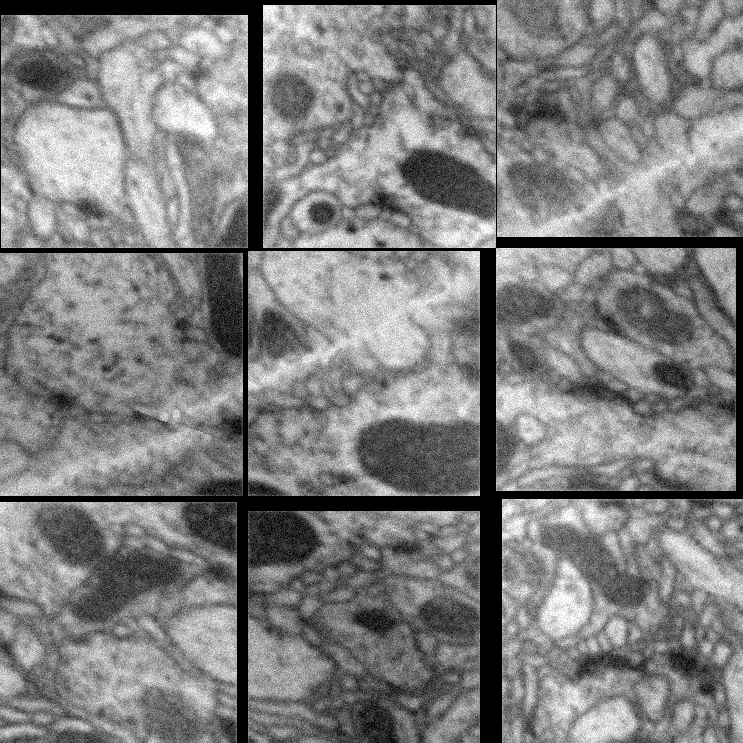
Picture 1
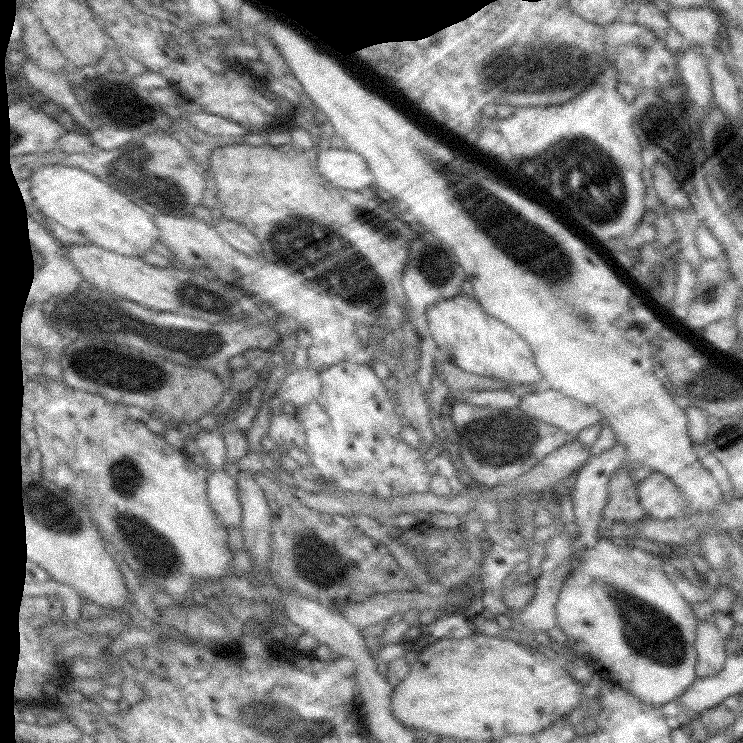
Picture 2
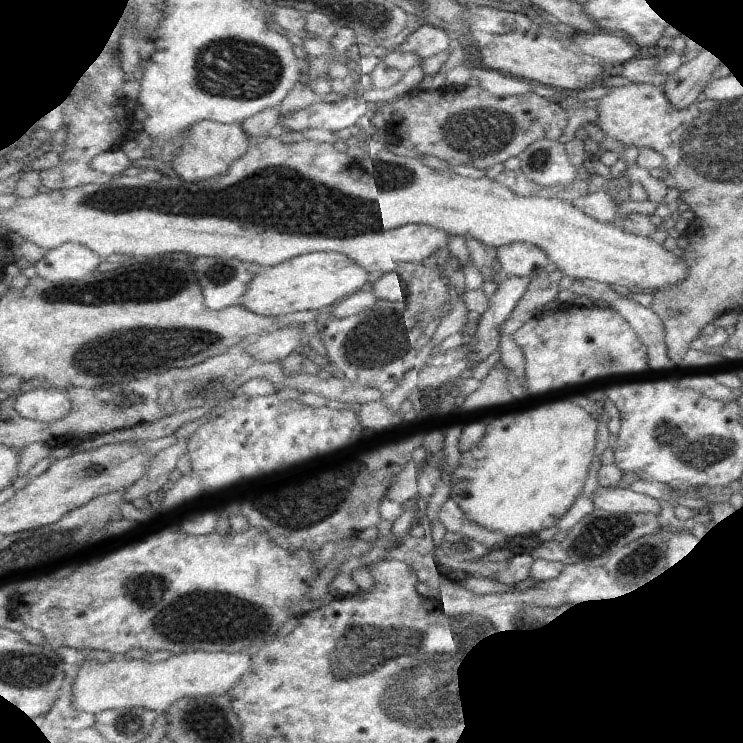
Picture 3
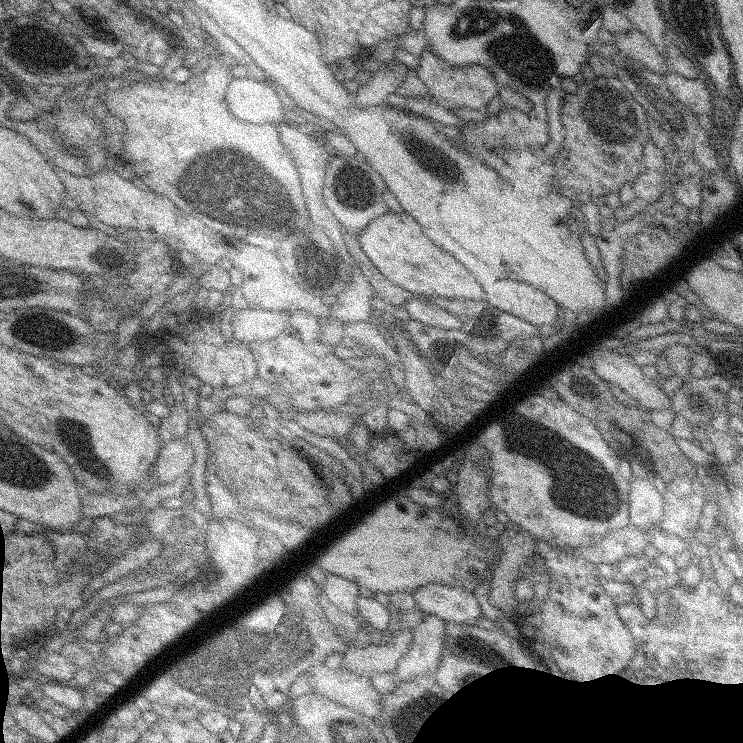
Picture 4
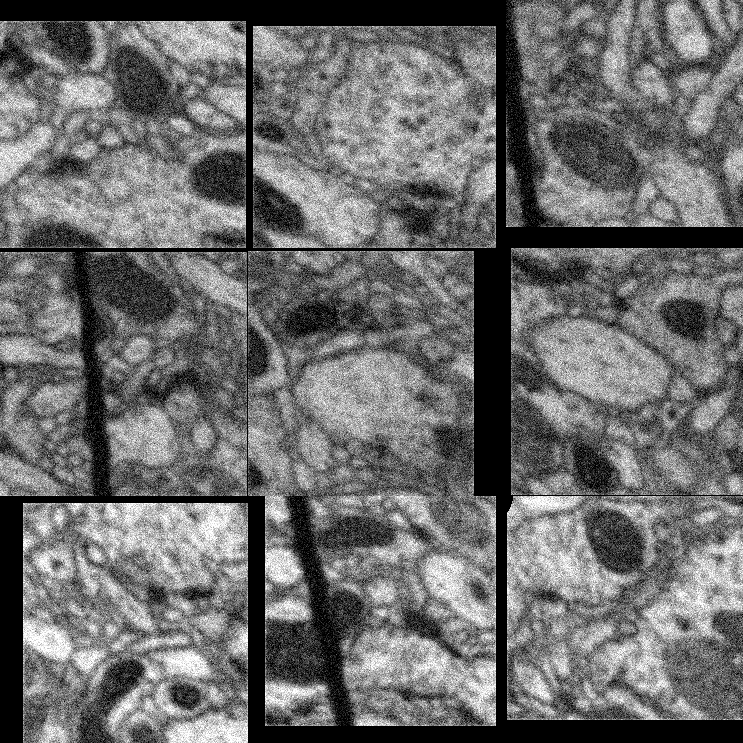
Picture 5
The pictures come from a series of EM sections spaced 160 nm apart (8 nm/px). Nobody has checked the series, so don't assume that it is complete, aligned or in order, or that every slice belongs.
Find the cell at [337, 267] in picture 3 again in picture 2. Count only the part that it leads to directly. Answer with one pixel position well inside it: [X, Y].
[464, 333]

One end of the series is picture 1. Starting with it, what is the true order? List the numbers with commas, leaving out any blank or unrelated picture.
1, 5, 4, 2, 3

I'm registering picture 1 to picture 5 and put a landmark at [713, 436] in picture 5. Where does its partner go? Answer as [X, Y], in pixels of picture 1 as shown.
[414, 726]

